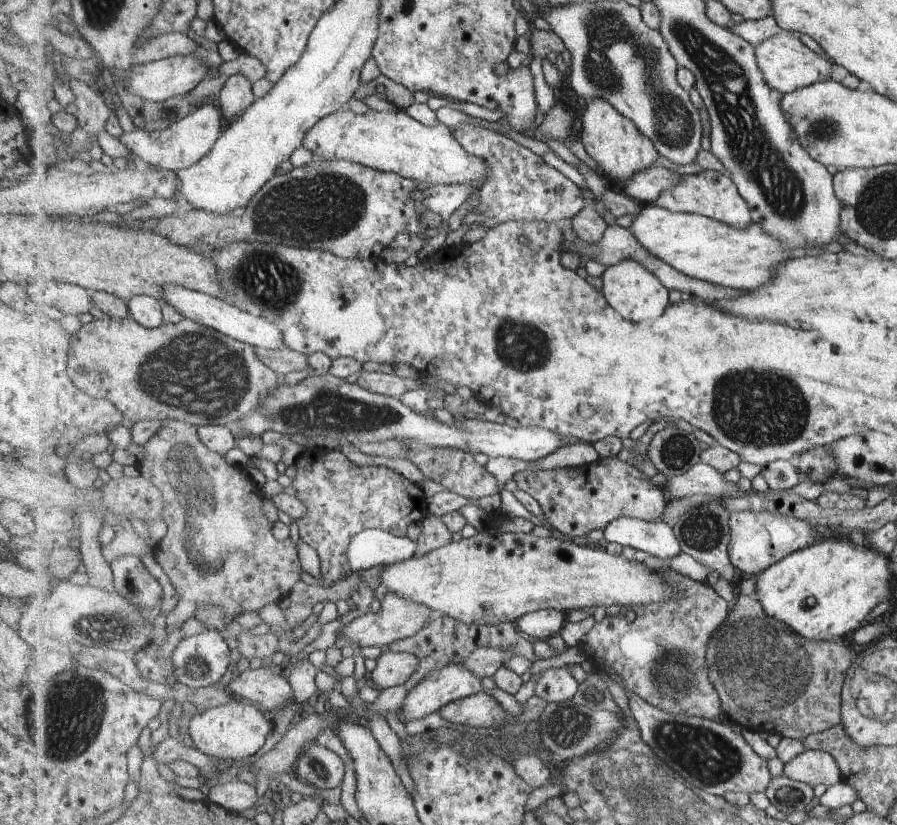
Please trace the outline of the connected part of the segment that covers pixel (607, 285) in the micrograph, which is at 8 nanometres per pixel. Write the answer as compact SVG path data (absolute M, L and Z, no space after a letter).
M637 258L621 261L619 264L608 267L602 277L604 285L601 291L609 300L609 304L617 312L621 312L626 319L637 320L637 322L655 320L655 318L662 316L670 305L669 289Z

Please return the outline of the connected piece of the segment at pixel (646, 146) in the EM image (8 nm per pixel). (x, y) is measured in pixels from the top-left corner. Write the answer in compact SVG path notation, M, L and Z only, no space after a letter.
M607 99L589 100L581 121L582 131L579 140L583 141L587 152L599 164L607 179L625 184L635 173L657 164L660 152L655 143L640 133L638 126L623 116Z

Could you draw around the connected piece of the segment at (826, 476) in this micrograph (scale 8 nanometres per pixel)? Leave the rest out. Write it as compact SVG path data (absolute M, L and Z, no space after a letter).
M831 445L806 450L792 462L804 479L811 479L816 483L829 483L839 478L840 475L838 472L839 465Z

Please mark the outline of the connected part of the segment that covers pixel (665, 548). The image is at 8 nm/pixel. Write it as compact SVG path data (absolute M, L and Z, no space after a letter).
M621 517L602 529L603 545L619 543L660 558L675 558L682 553L672 524L663 520L646 521L637 517Z

